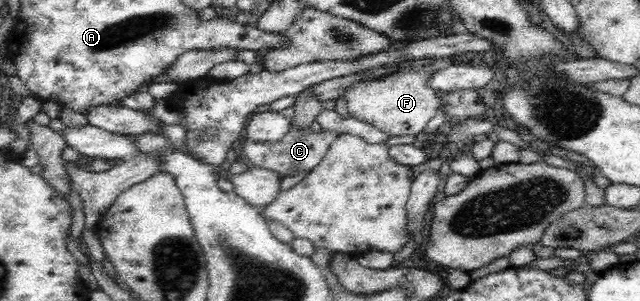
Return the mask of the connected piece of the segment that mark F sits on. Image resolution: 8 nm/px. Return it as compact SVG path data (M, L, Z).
M438 58L433 64L420 70L410 70L395 76L384 76L375 80L364 80L349 87L344 93L348 114L360 121L373 125L390 135L417 135L421 133L428 121L436 115L439 106L438 95L428 88L426 79L438 69L450 65L450 58Z

